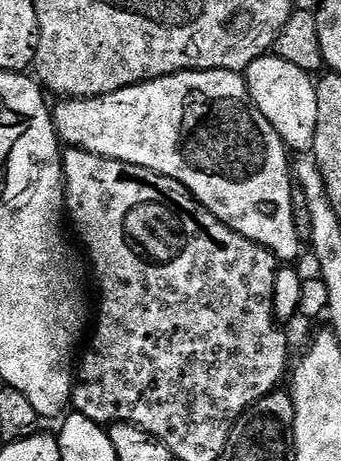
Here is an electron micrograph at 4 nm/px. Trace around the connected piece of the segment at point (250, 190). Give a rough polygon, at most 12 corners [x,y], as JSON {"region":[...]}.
{"region":[[237,70],[53,107],[297,263],[292,162]]}

